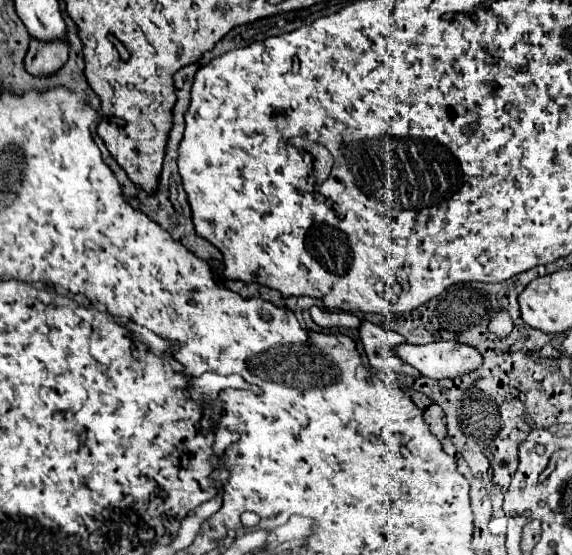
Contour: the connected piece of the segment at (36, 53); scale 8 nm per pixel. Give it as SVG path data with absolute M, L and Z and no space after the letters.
M31 40L25 56L25 70L37 78L49 78L67 62L67 44L41 44Z

